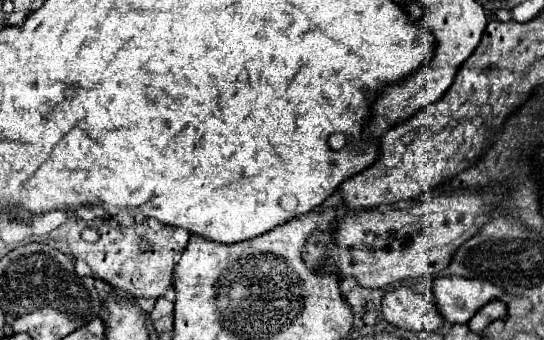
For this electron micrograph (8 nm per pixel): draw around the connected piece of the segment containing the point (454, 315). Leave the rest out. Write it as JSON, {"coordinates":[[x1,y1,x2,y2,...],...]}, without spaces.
{"coordinates":[[442,276,434,280,432,294,446,322,466,324,484,304,500,296,500,288,484,280,464,280,462,276]]}

